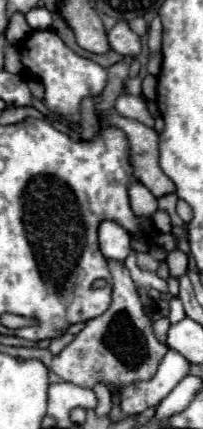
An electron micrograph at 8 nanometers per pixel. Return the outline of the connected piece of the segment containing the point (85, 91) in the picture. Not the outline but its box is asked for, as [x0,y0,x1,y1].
[21,30,107,124]

